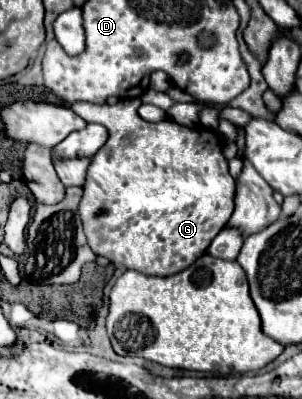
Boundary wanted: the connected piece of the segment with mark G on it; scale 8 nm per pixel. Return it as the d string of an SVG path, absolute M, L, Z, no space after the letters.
M140 98L118 100L114 106L92 102L72 104L72 110L86 122L98 122L110 132L108 142L92 158L78 212L82 216L88 244L98 256L148 276L172 276L186 270L198 256L202 256L214 234L228 224L234 212L236 180L228 172L222 142L214 130L202 126L186 128L170 118L162 122L146 122L138 116L140 104Z

